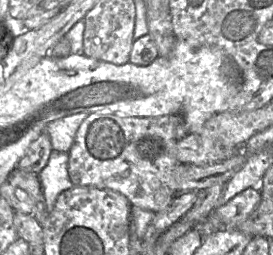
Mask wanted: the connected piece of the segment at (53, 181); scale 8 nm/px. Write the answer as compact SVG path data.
M53 150L48 163L39 173L39 180L49 214L54 209L59 194L74 186L68 174L68 161L68 152Z

